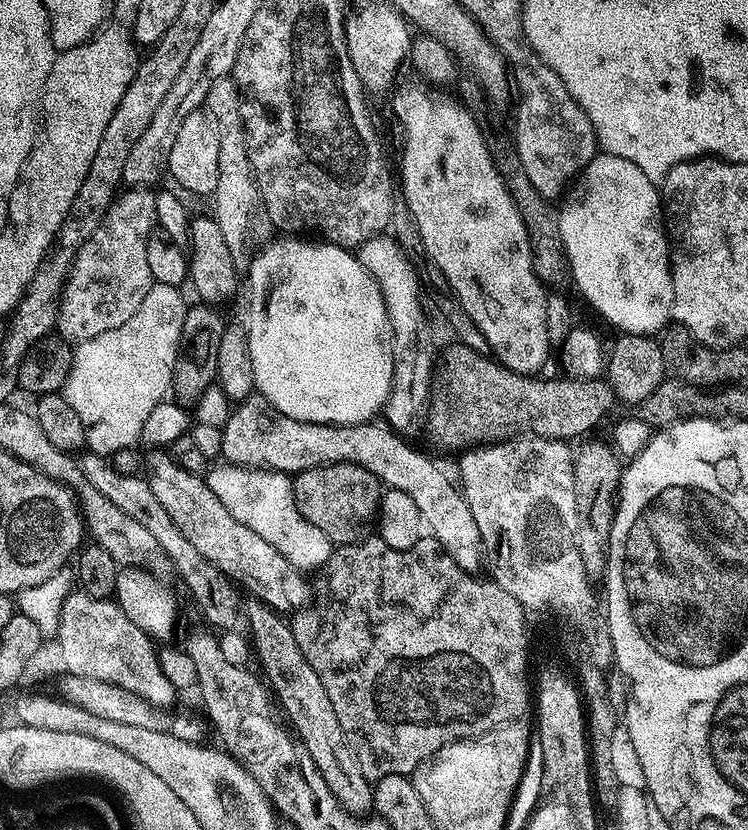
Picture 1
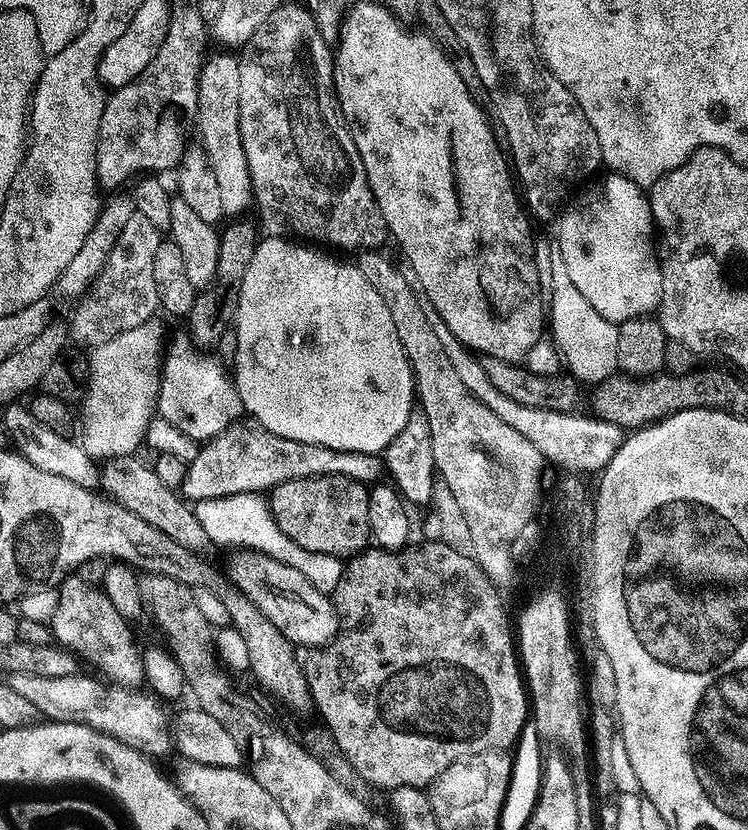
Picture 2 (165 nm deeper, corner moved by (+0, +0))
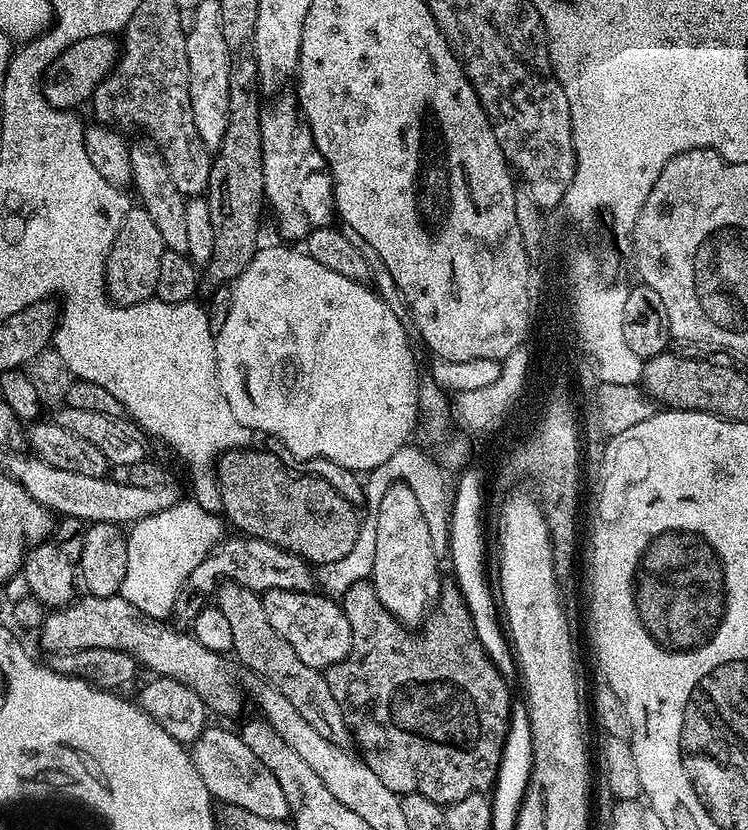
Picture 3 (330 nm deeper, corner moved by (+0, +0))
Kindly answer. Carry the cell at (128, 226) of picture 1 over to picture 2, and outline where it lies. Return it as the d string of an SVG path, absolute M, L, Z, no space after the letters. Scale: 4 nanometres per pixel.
M132 216L130 222L122 226L122 234L118 234L118 242L114 242L114 250L110 250L108 265L80 298L76 313L70 319L73 341L95 346L126 330L134 330L134 326L142 326L157 315L160 299L154 286L154 253L161 239L161 229L141 216Z

